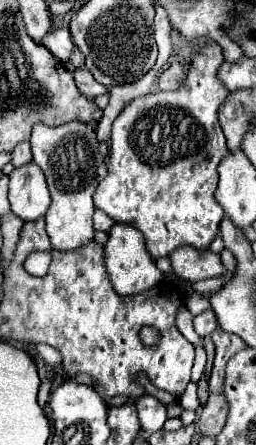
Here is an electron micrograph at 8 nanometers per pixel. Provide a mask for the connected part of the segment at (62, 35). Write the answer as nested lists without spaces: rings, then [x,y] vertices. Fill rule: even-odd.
[[[58,27],[58,29],[52,29],[52,31],[50,31],[50,37],[46,37],[44,47],[50,49],[50,53],[54,53],[54,57],[58,57],[58,59],[66,65],[66,63],[70,63],[72,51],[74,51],[76,45],[74,45],[74,41],[72,41],[70,29]]]

